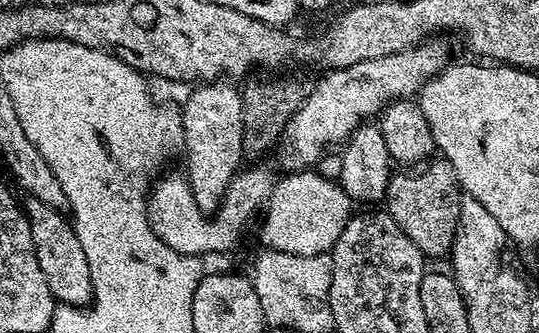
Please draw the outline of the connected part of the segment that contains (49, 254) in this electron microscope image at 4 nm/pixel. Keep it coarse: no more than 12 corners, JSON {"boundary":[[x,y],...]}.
{"boundary":[[28,198],[38,266],[61,305],[91,305],[90,262],[64,212]]}

